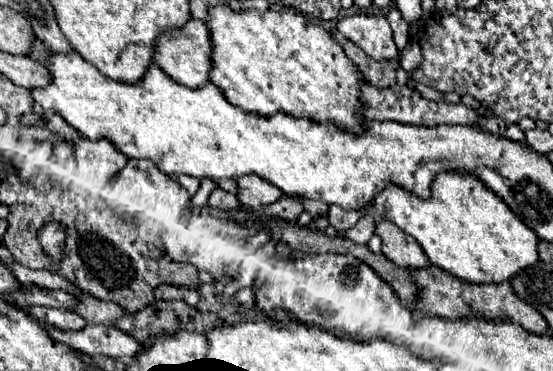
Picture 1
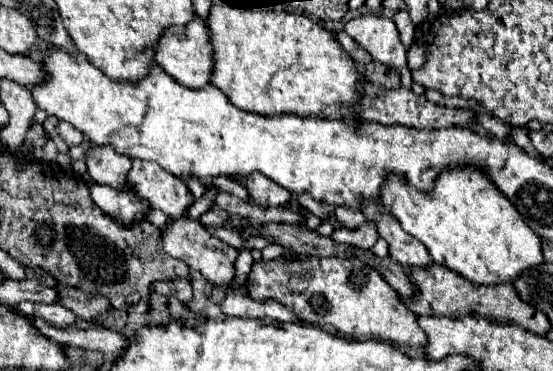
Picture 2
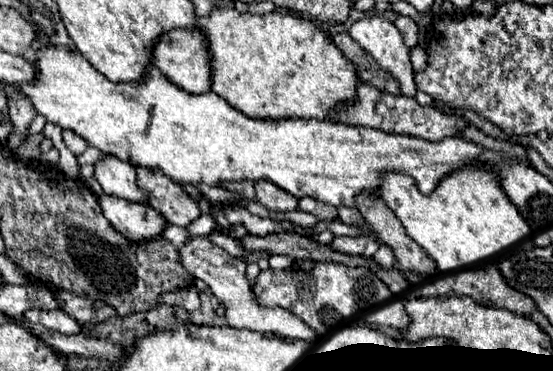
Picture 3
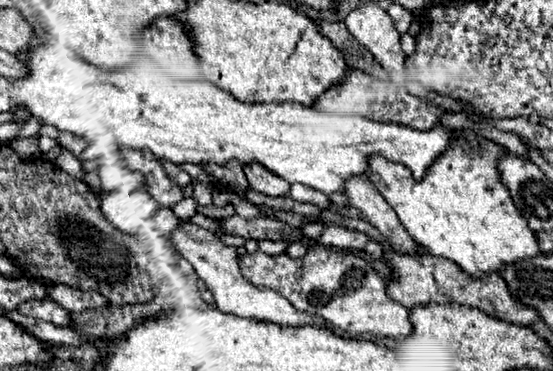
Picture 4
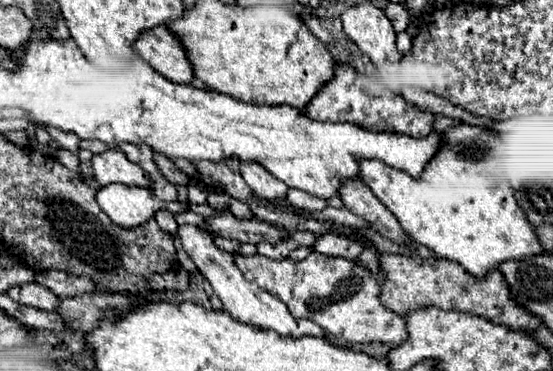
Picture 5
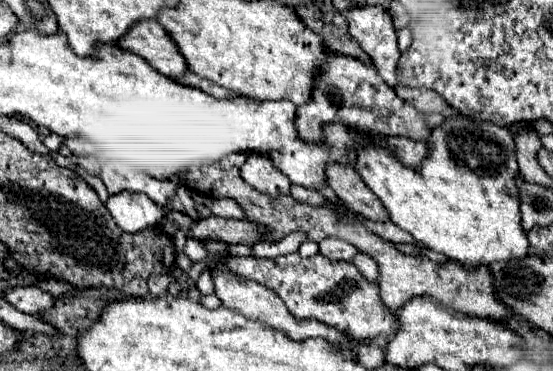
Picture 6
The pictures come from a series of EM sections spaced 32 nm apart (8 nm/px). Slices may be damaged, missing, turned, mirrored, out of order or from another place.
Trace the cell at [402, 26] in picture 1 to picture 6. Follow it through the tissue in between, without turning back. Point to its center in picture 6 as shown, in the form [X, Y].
[400, 16]

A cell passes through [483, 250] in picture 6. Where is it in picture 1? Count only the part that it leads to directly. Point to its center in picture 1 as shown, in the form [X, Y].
[466, 231]

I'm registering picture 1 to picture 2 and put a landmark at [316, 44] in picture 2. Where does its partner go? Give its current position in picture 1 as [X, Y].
[309, 41]

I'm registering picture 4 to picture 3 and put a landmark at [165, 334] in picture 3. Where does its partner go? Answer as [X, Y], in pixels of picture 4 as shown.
[161, 327]

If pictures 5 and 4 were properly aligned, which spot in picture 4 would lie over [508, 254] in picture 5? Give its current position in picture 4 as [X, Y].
[504, 255]

